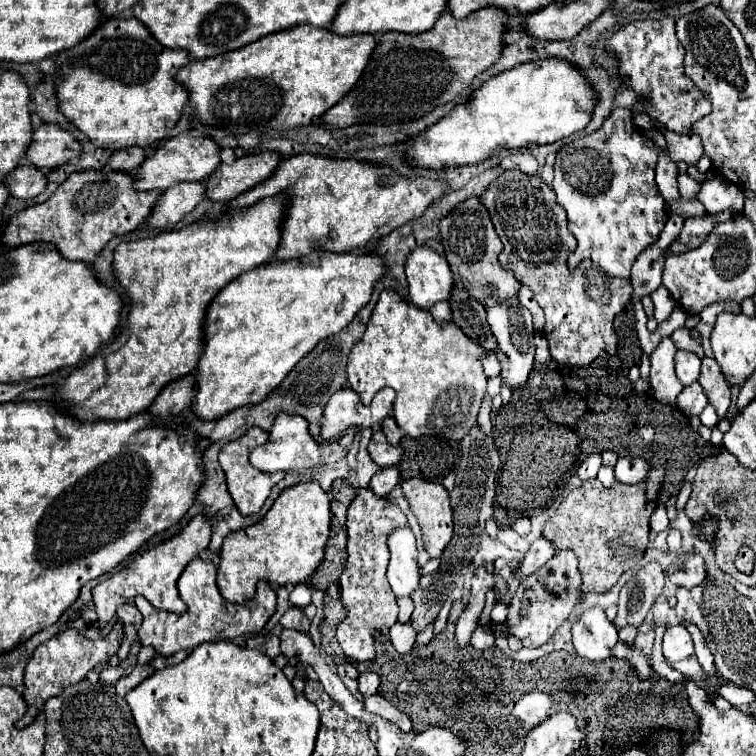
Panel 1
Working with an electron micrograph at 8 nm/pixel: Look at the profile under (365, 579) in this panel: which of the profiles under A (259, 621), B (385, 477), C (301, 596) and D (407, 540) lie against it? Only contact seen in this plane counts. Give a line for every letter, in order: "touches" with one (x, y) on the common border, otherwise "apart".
A: apart
B: touches (375, 493)
C: apart
D: touches (389, 558)

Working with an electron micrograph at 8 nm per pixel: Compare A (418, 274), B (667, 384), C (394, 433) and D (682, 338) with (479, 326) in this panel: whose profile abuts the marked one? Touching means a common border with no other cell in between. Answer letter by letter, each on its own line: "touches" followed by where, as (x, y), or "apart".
A: touches (451, 292)
B: apart
C: apart
D: apart

